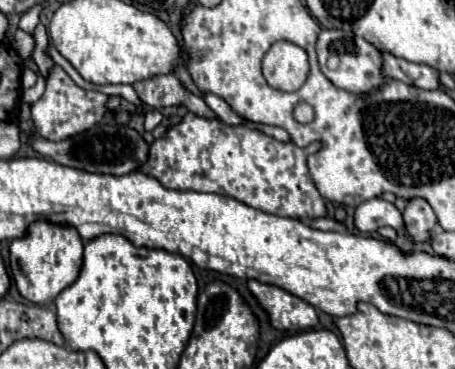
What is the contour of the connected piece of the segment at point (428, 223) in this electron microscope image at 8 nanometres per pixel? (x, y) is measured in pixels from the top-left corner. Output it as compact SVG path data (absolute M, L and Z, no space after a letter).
M420 198L410 200L402 216L404 216L404 228L414 242L430 240L430 232L436 226L436 214L432 212L426 200Z

